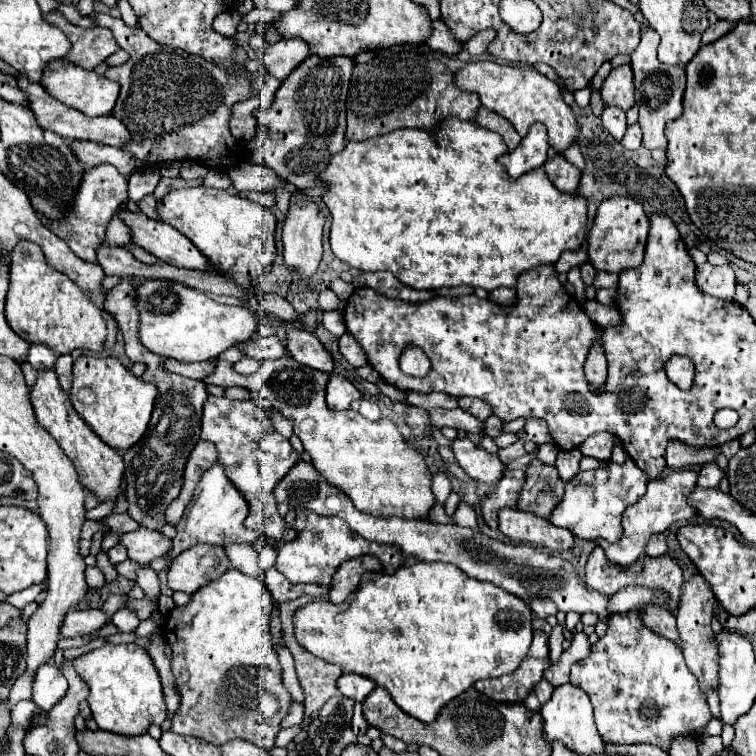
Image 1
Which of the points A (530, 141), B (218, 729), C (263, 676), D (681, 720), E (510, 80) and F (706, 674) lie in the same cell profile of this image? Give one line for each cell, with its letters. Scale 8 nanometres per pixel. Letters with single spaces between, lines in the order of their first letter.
A
B C
D
E
F

